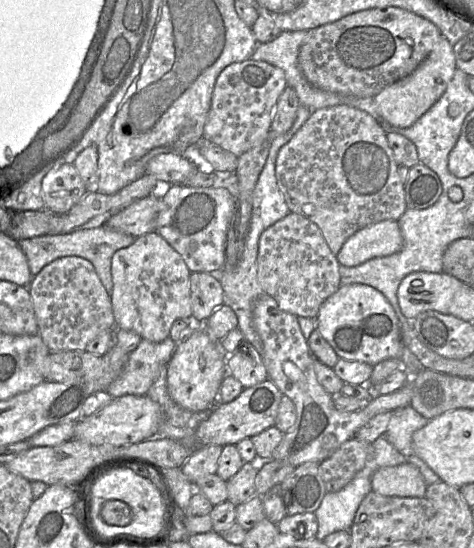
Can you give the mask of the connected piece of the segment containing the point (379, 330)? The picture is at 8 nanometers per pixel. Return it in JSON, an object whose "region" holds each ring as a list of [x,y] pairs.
{"region":[[[353,283],[340,286],[322,304],[315,321],[322,337],[341,359],[375,366],[387,359],[402,358],[405,347],[394,309],[380,291],[369,285]]]}

